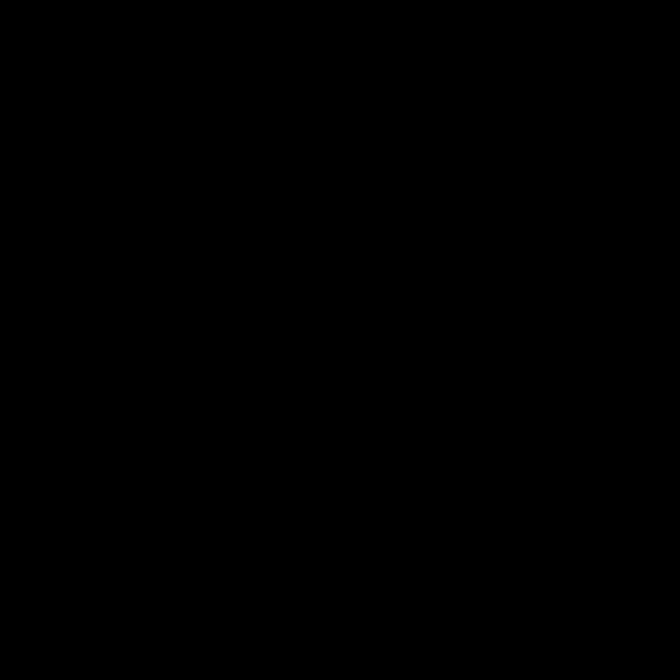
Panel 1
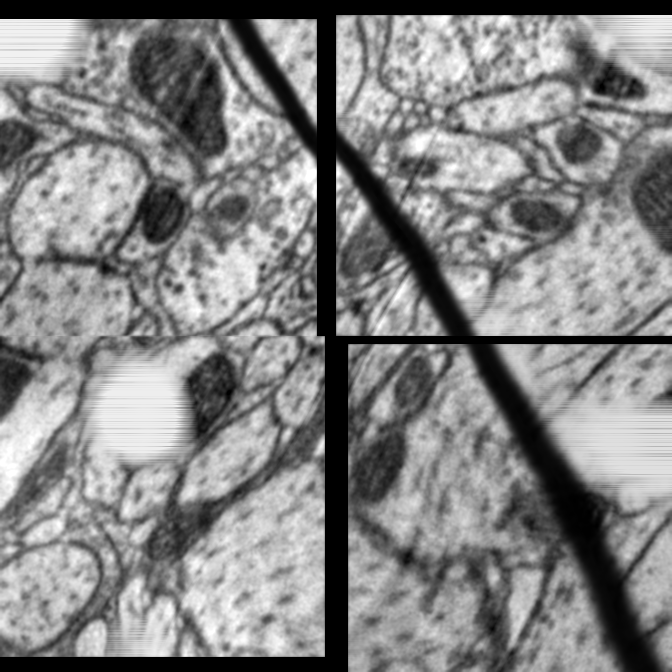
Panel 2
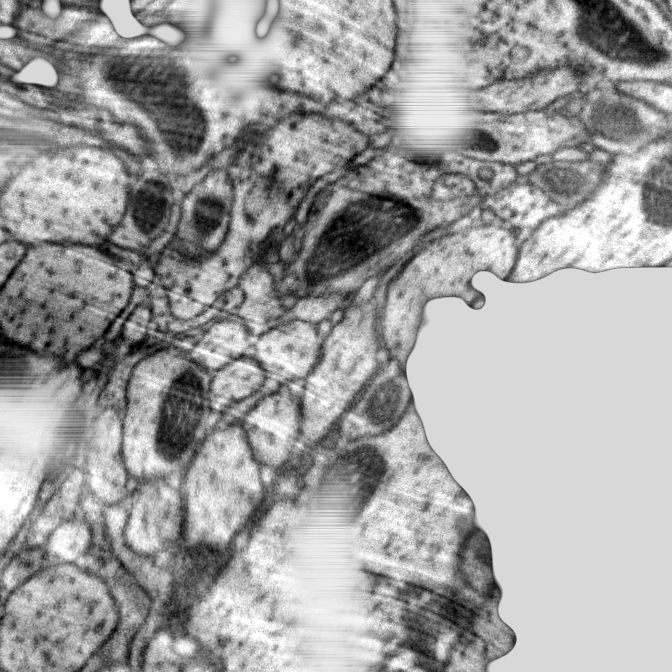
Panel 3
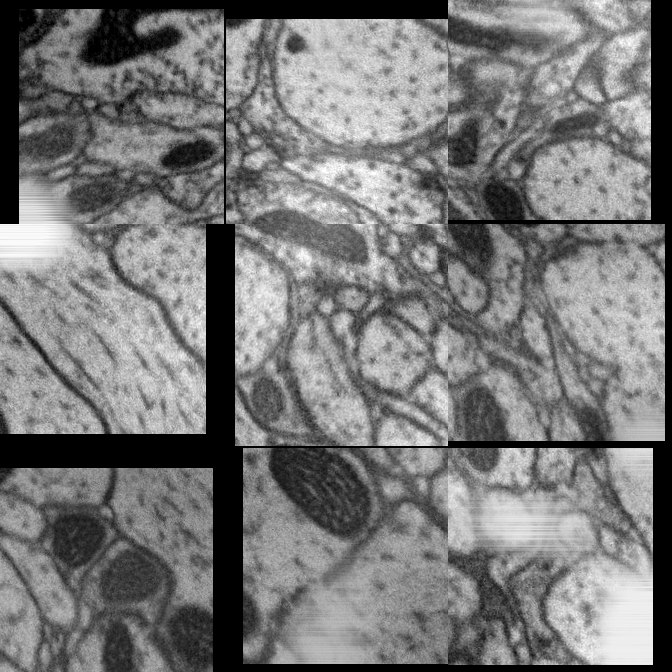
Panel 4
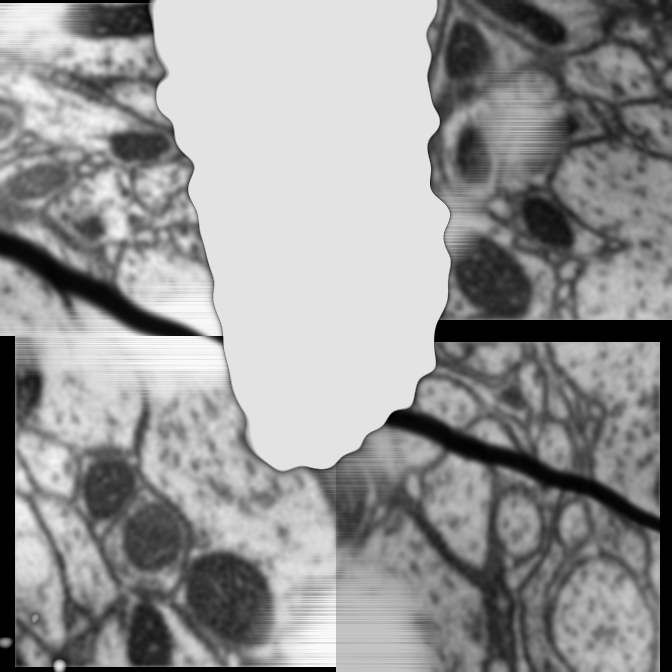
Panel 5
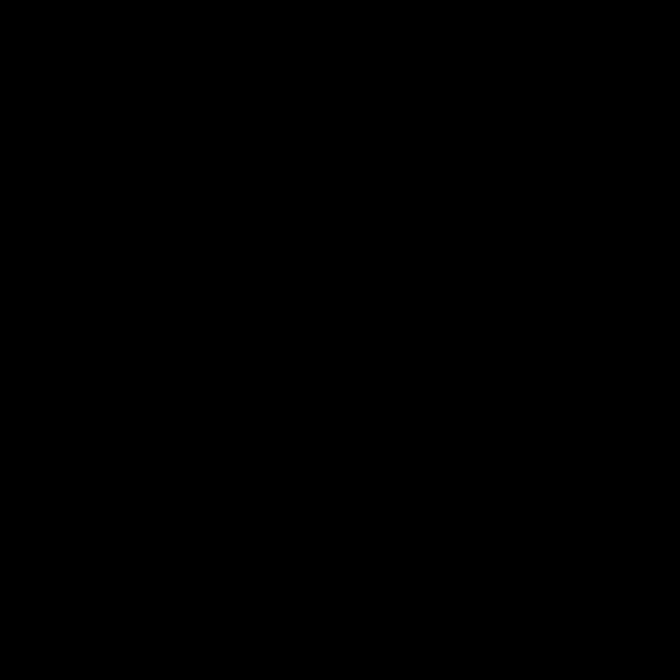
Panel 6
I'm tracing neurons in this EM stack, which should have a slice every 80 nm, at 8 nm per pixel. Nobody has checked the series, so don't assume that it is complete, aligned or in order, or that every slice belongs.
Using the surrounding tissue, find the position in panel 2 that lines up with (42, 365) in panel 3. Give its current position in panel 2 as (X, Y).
(31, 380)

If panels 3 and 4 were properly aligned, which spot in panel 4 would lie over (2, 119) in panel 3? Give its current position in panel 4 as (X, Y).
(626, 97)

